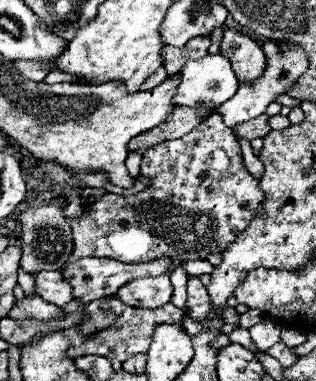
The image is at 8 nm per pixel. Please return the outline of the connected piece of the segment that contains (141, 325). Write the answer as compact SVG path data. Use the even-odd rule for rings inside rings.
M113 296L109 300L111 304L111 310L119 316L117 322L103 330L103 332L97 332L95 336L89 336L89 338L83 338L77 328L67 328L65 334L67 338L71 340L71 348L67 350L67 356L71 358L79 358L79 356L87 356L87 354L95 354L95 356L103 356L103 358L109 358L109 360L119 360L119 362L125 362L129 360L131 356L135 354L147 354L147 348L151 344L151 336L155 332L155 328L159 324L183 324L183 310L173 306L171 302L165 304L163 308L155 308L155 310L143 310L143 308L131 308L127 304L123 304L117 296Z

